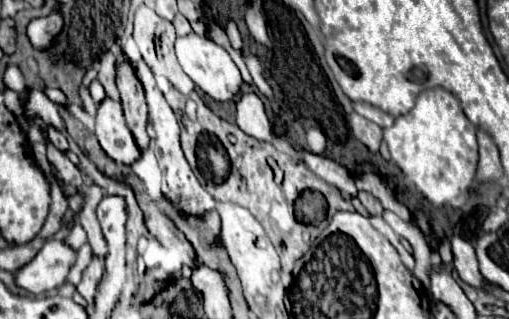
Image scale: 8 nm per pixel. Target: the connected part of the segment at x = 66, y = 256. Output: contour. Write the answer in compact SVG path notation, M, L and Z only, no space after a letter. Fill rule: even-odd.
M48 240L38 256L16 272L16 282L32 294L56 290L66 282L76 256L78 252L66 242Z

